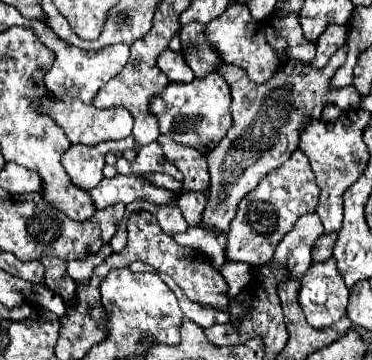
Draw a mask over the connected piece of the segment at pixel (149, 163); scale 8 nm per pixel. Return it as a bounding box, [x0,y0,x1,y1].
[116,141,184,183]

